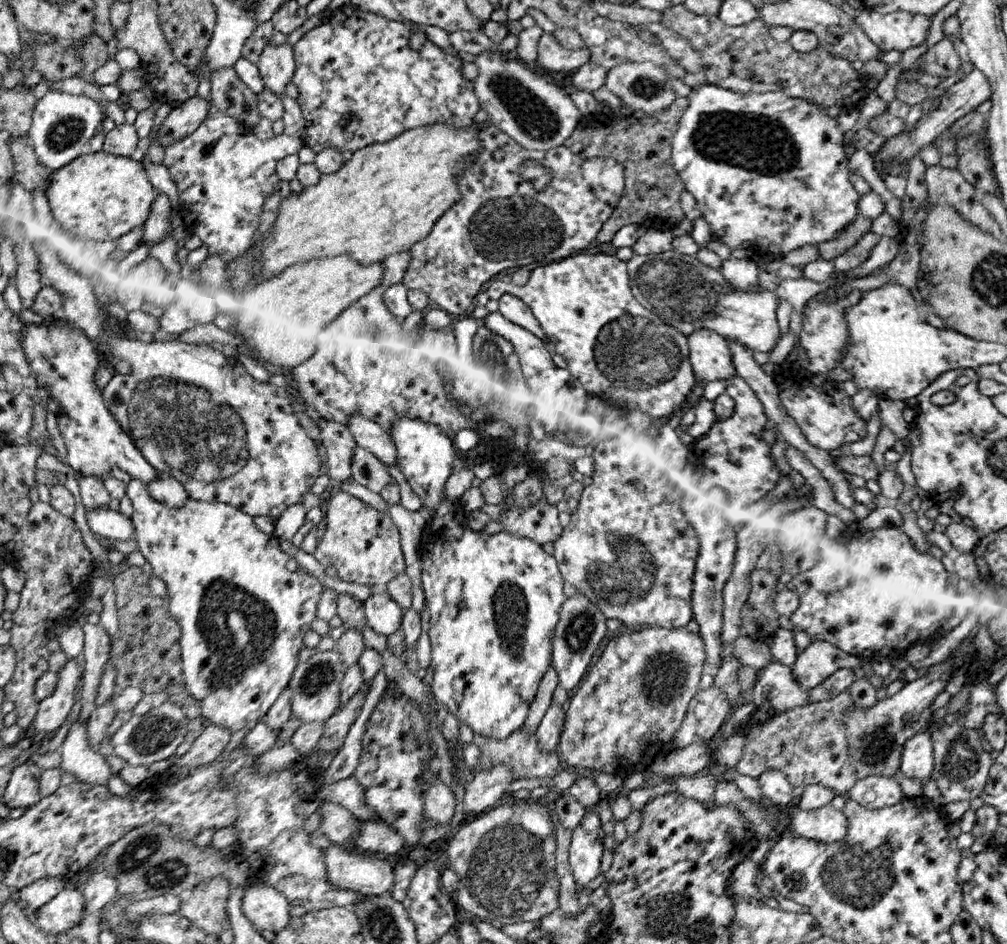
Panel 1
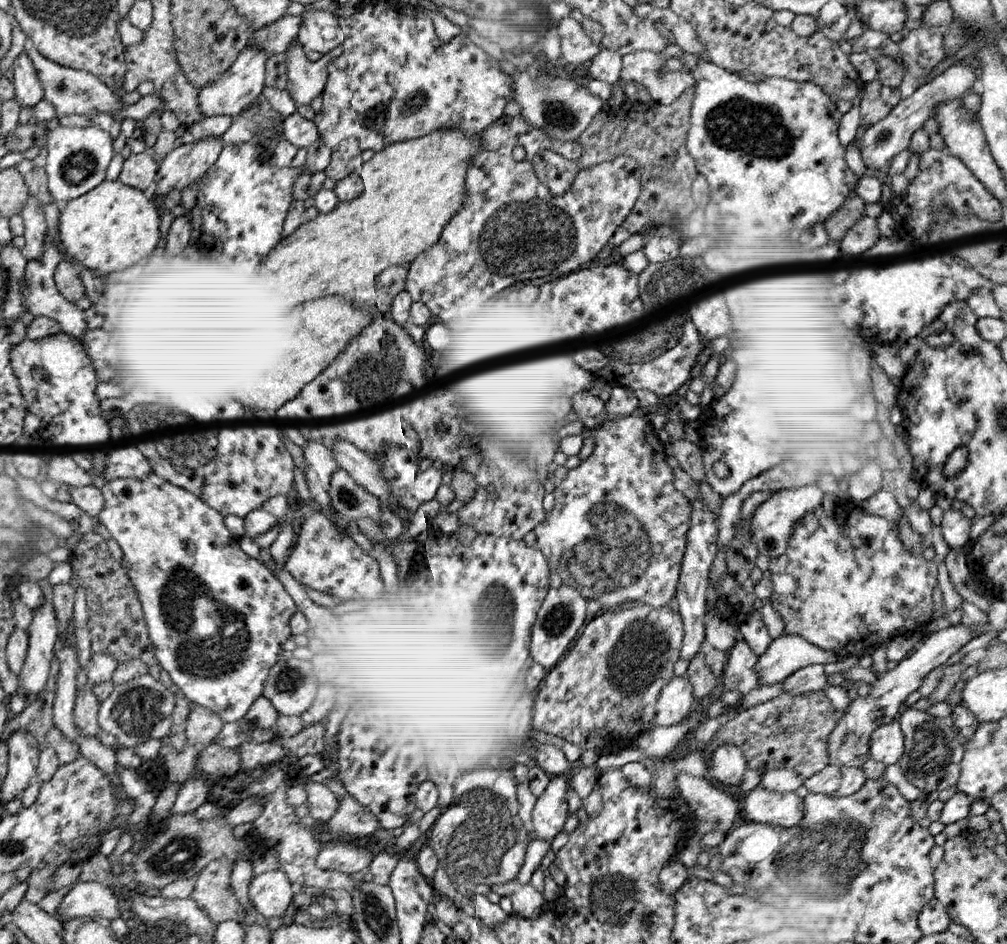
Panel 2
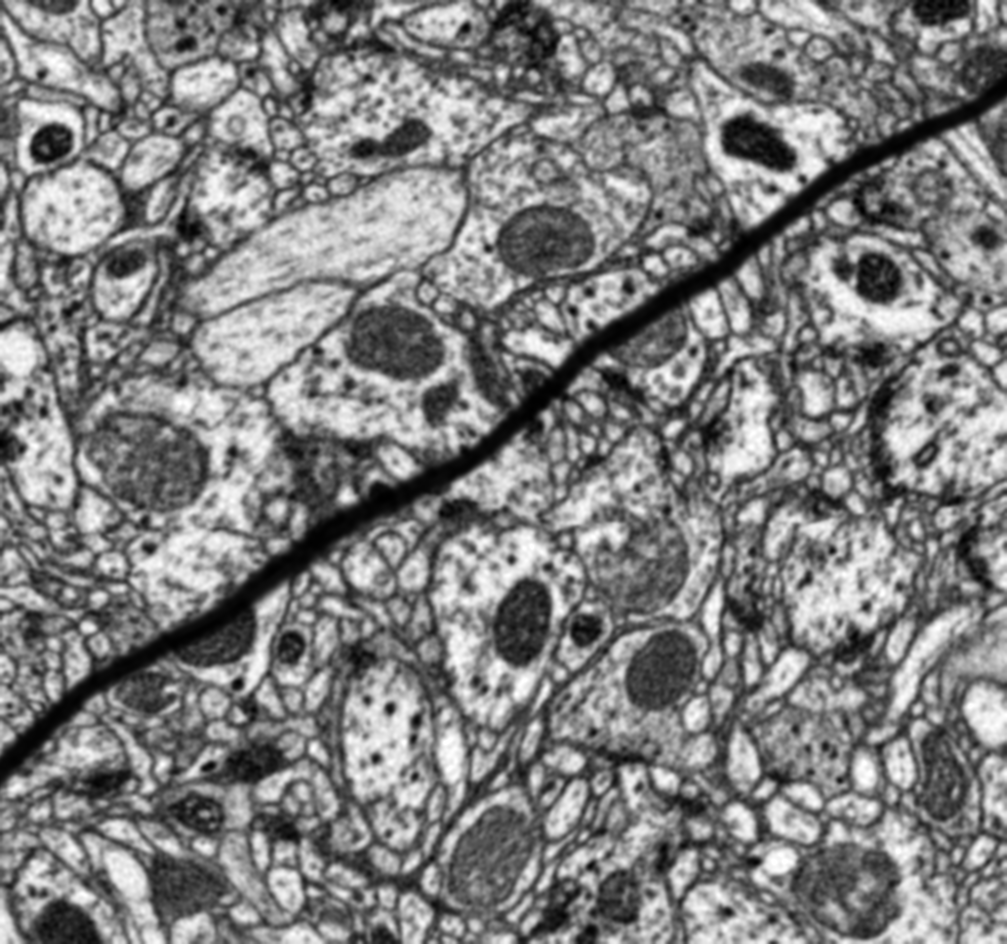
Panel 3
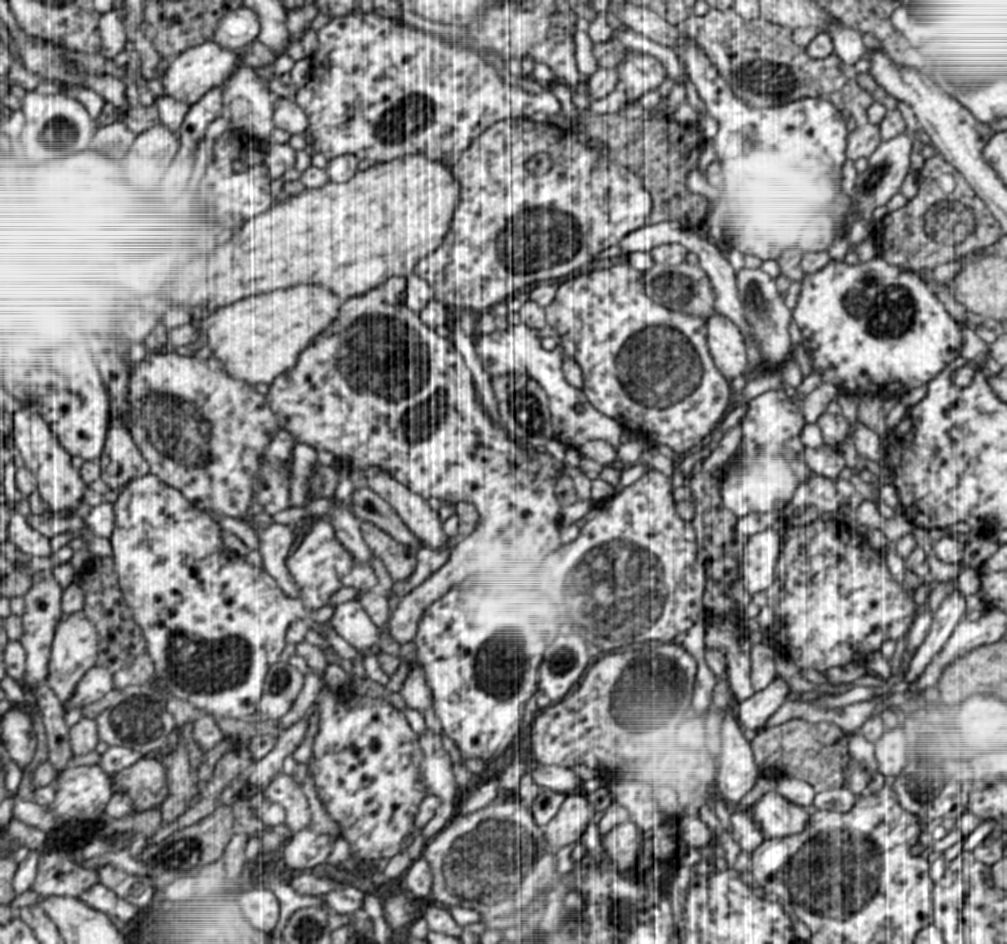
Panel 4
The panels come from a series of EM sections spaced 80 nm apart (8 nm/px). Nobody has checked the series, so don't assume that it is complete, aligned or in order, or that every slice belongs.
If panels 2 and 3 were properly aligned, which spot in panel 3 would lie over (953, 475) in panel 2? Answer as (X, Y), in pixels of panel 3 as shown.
(917, 471)

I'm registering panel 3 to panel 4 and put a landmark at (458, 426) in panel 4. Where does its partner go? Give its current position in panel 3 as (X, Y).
(483, 412)

